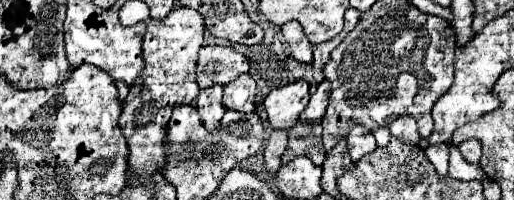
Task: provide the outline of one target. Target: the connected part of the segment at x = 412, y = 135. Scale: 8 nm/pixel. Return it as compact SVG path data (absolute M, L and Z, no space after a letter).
M406 115L396 117L392 121L392 125L390 125L390 131L392 131L392 135L398 135L398 137L410 141L410 143L416 143L418 145L418 141L420 141L418 125L416 125L416 121L412 117L406 117Z

